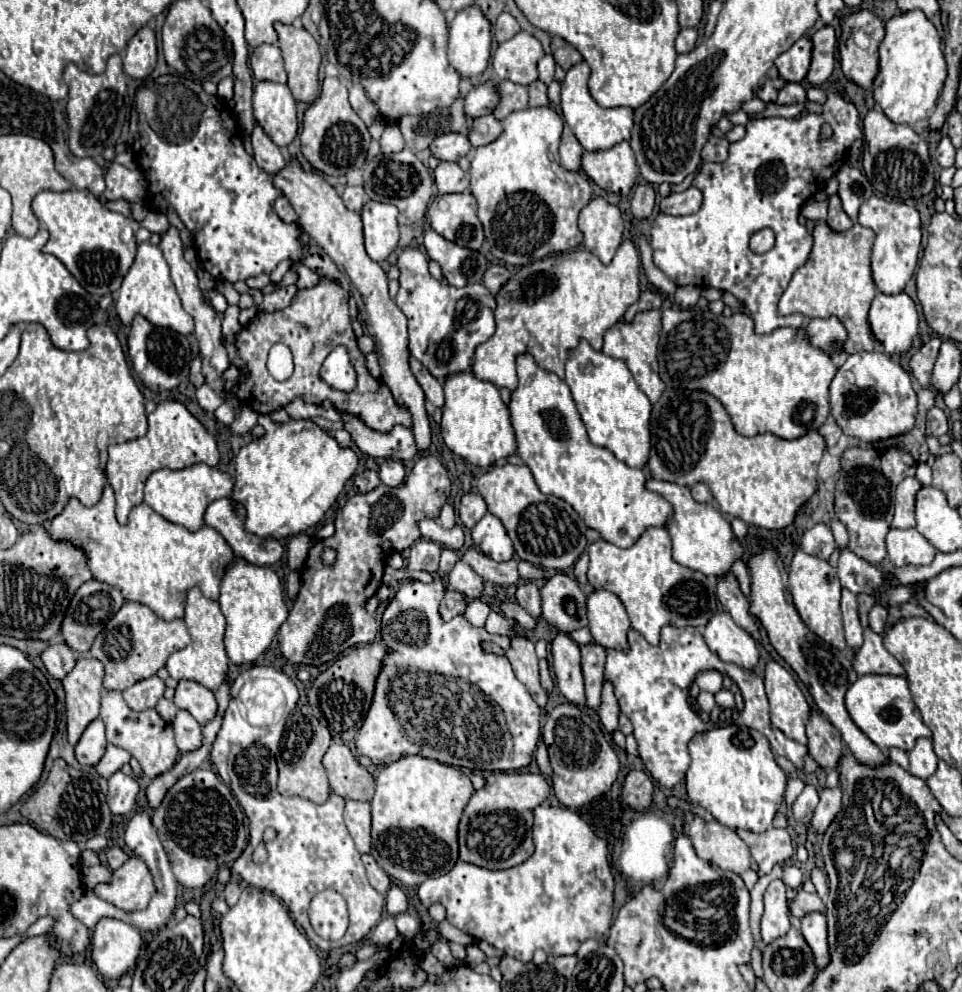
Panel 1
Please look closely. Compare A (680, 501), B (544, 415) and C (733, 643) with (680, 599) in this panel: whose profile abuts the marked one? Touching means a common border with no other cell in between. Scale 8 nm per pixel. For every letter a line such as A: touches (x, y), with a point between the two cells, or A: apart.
A: touches (687, 566)
B: touches (634, 542)
C: touches (710, 618)

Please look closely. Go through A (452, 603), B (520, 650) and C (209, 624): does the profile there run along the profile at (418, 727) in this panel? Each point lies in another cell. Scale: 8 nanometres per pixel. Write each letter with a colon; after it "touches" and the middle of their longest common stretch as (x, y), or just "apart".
A: touches (439, 612)
B: touches (522, 682)
C: apart

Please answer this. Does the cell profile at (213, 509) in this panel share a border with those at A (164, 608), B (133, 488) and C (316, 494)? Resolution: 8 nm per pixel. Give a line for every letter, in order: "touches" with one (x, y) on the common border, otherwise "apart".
A: touches (223, 538)
B: apart
C: touches (252, 532)

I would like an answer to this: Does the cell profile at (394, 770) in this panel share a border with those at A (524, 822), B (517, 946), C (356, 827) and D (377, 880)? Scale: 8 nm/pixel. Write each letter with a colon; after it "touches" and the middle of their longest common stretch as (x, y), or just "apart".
A: touches (459, 823)
B: touches (437, 876)
C: touches (370, 827)
D: touches (381, 867)

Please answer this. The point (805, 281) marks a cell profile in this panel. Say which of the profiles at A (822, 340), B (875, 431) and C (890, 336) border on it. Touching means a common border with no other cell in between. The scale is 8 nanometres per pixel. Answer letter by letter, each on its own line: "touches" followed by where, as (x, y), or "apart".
A: touches (841, 324)
B: touches (861, 351)
C: touches (867, 319)

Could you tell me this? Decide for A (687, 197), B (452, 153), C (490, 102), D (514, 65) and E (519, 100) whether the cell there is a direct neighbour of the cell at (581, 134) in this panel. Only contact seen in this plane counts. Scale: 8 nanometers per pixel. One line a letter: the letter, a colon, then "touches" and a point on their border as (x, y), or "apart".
A: apart
B: apart
C: apart
D: apart
E: apart

